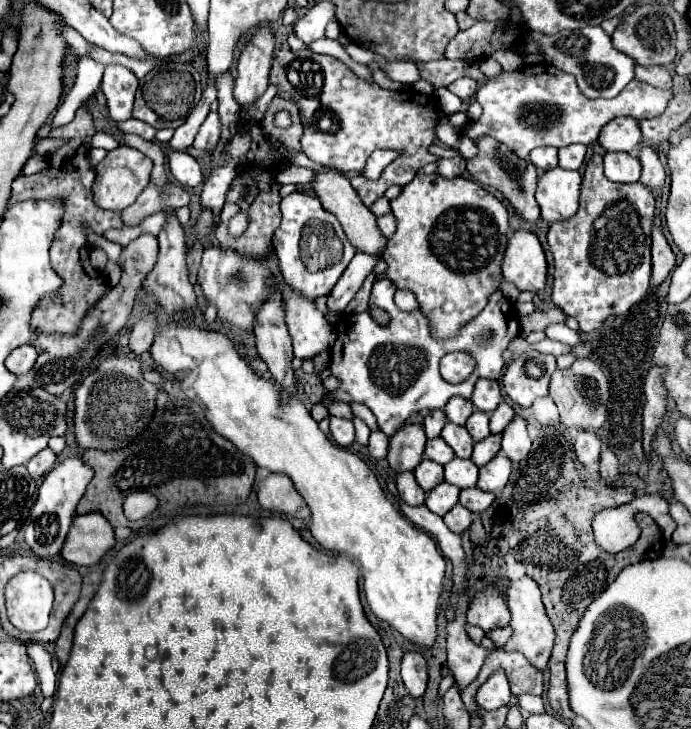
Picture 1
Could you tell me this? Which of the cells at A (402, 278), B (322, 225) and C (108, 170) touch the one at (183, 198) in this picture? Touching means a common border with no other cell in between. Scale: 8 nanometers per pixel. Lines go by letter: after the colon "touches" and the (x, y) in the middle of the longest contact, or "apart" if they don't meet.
A: apart
B: apart
C: touches (137, 197)

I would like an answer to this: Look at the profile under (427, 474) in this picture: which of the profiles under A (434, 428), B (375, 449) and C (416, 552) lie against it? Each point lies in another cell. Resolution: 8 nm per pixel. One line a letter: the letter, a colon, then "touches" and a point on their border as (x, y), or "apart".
A: apart
B: apart
C: apart

